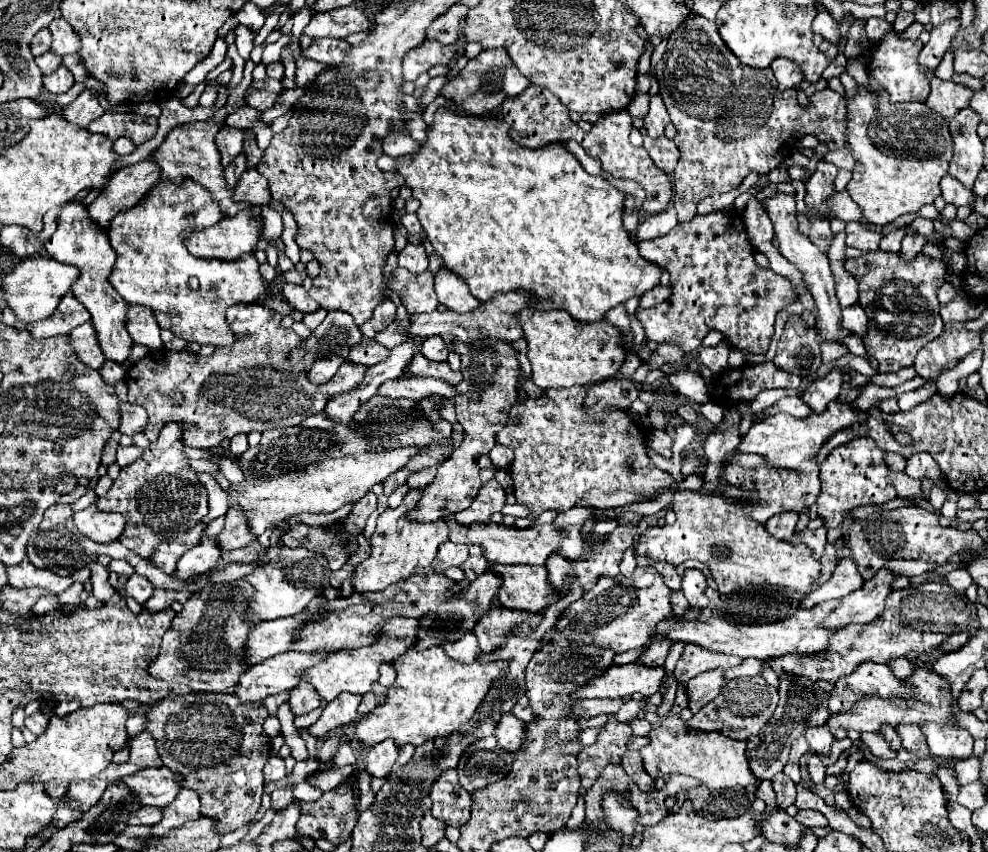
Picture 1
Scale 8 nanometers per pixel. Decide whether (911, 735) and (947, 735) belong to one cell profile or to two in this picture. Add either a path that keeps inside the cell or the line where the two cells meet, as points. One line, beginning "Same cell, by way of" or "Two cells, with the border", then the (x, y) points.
Two cells, with the border (920, 727), (922, 729), (922, 732), (924, 732), (924, 734), (926, 735), (926, 742), (930, 747), (930, 752), (932, 756)

